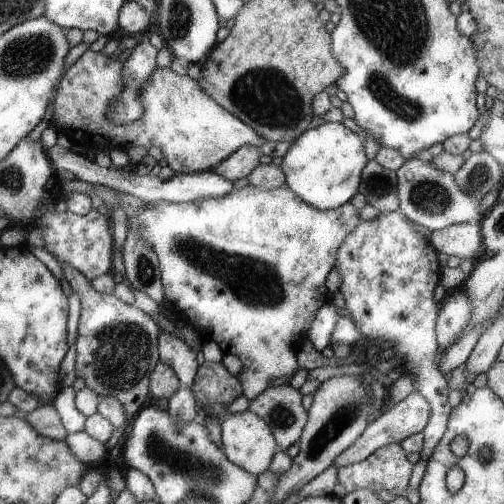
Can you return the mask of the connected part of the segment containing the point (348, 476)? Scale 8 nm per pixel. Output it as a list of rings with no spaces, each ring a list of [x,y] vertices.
[[[395,443],[370,454],[363,462],[340,467],[337,482],[352,493],[357,489],[369,489],[374,493],[386,488],[397,496],[408,496],[408,480],[412,464],[406,458],[400,443]]]

